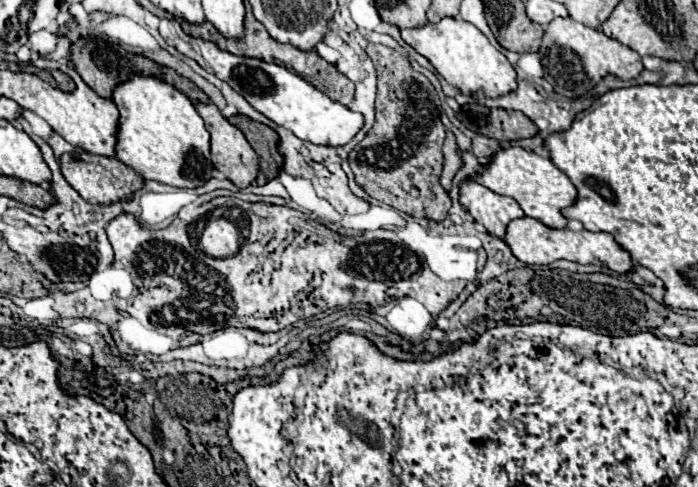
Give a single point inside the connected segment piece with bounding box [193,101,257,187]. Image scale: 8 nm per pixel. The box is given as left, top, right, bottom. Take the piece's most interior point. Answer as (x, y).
(231, 154)

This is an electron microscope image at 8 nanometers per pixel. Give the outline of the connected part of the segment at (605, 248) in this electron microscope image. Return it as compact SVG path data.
M519 217L513 219L507 225L507 235L505 235L505 243L509 245L509 249L513 251L513 255L529 265L547 265L551 261L557 259L567 259L567 261L577 261L577 263L595 263L595 265L603 265L609 267L615 273L629 273L633 261L629 257L627 251L623 251L609 233L593 233L587 229L581 231L571 231L567 227L563 229L553 229L543 225L541 221L533 219L533 217Z

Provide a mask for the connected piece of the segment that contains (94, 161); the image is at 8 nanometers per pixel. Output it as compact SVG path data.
M73 151L63 153L61 159L61 173L65 181L89 203L107 203L115 199L129 199L133 191L143 187L143 177L139 177L131 167L121 163L115 157L103 157L103 155L91 155L87 151Z

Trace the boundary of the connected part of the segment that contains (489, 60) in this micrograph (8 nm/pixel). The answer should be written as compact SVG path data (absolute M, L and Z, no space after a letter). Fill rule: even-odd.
M443 17L437 23L401 29L401 37L419 55L423 55L449 85L459 87L467 95L483 91L487 97L499 97L517 87L515 83L517 75L511 63L489 43L489 39L475 25L463 19Z

